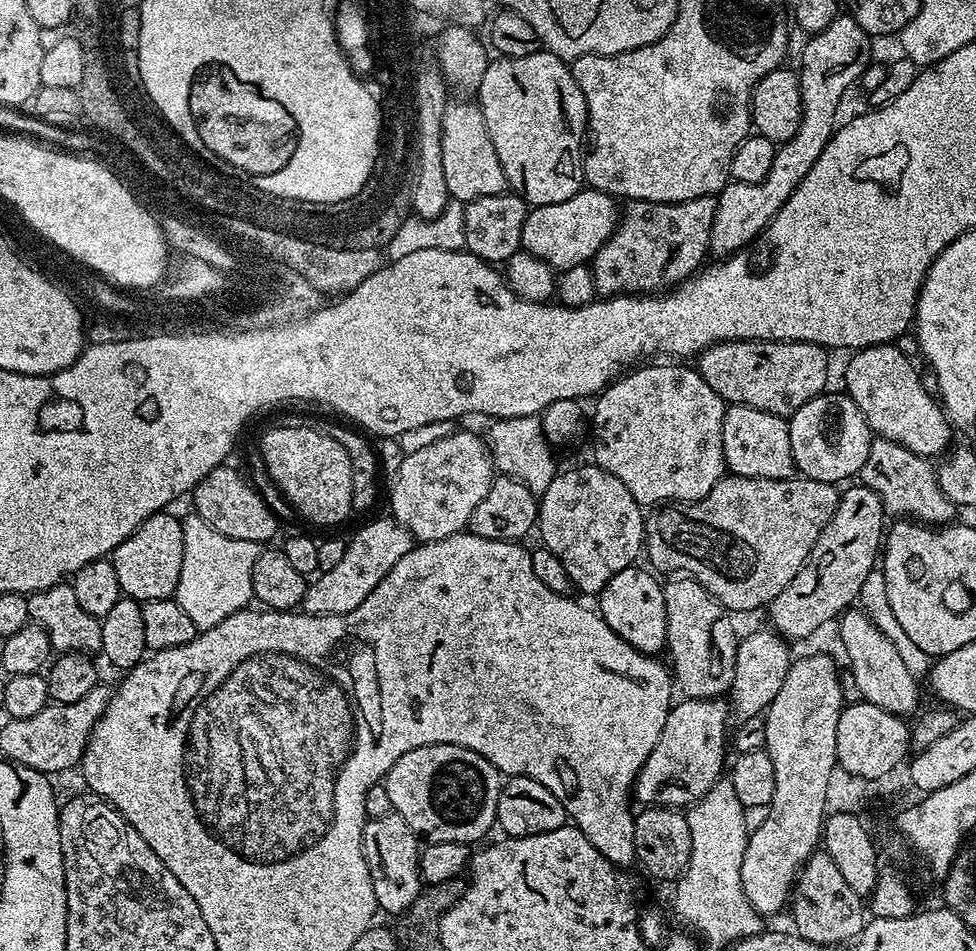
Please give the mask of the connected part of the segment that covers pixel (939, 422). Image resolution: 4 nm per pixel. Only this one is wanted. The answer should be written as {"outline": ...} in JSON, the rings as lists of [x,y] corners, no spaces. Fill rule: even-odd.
{"outline":[[[895,343],[875,344],[869,348],[862,348],[851,353],[848,365],[844,368],[843,391],[862,410],[866,422],[871,426],[873,433],[879,439],[898,442],[898,446],[906,446],[914,454],[925,458],[940,458],[949,451],[953,443],[954,429],[947,416],[944,415],[944,409],[935,395],[930,396],[924,384],[920,381],[920,376],[916,373],[916,368],[912,365],[912,360],[903,352],[896,348]]]}

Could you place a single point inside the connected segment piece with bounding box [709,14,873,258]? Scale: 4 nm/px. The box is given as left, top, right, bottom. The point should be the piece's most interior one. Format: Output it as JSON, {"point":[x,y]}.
{"point":[835,58]}

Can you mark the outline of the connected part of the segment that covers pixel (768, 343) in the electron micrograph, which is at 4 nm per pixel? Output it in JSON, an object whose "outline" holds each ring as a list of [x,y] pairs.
{"outline":[[[727,340],[711,344],[700,353],[698,371],[710,390],[714,390],[729,405],[745,404],[754,410],[790,418],[799,408],[806,406],[810,398],[821,395],[829,387],[828,356],[825,349],[797,340]]]}

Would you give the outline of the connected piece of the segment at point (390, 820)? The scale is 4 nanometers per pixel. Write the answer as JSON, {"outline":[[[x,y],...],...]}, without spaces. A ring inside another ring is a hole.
{"outline":[[[398,813],[386,814],[386,818],[365,819],[362,830],[362,850],[366,866],[370,870],[370,886],[374,886],[376,907],[381,913],[389,912],[393,918],[403,916],[422,891],[420,876],[420,850],[422,844],[414,830],[406,826],[406,818]]]}

